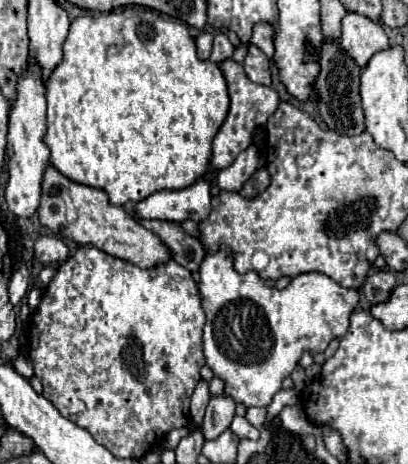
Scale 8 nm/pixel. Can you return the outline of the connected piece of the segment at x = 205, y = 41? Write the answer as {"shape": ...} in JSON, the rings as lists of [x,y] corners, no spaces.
{"shape":[[[201,32],[197,38],[195,38],[195,44],[197,44],[197,56],[199,58],[209,58],[209,44],[213,44],[213,34],[209,32]]]}

